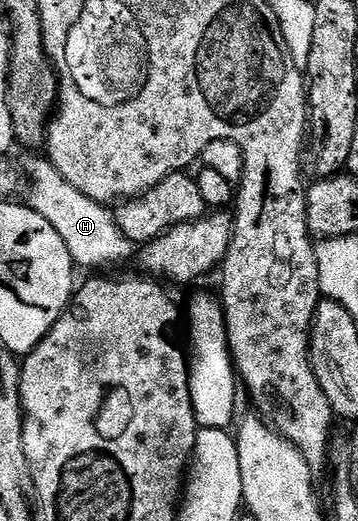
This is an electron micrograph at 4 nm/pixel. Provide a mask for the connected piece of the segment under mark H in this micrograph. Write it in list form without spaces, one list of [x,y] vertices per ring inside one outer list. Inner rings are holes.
[[[41,159],[39,166],[35,166],[31,170],[31,188],[29,190],[28,207],[31,207],[37,214],[47,219],[51,226],[56,228],[56,233],[63,238],[64,244],[73,256],[76,265],[83,266],[99,266],[102,263],[115,262],[117,260],[125,260],[133,250],[132,241],[126,239],[119,230],[114,213],[106,206],[95,202],[91,198],[87,198],[67,182],[65,178],[57,170],[48,159]]]

